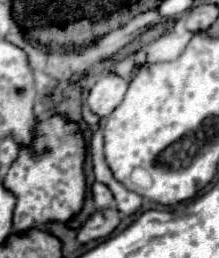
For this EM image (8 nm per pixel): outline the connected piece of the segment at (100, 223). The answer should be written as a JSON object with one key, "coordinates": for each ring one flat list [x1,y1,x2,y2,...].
{"coordinates":[[116,208,100,210,84,222,82,230,78,232,78,242,90,242,96,238,106,238,118,228,118,224,120,224,120,212]]}

